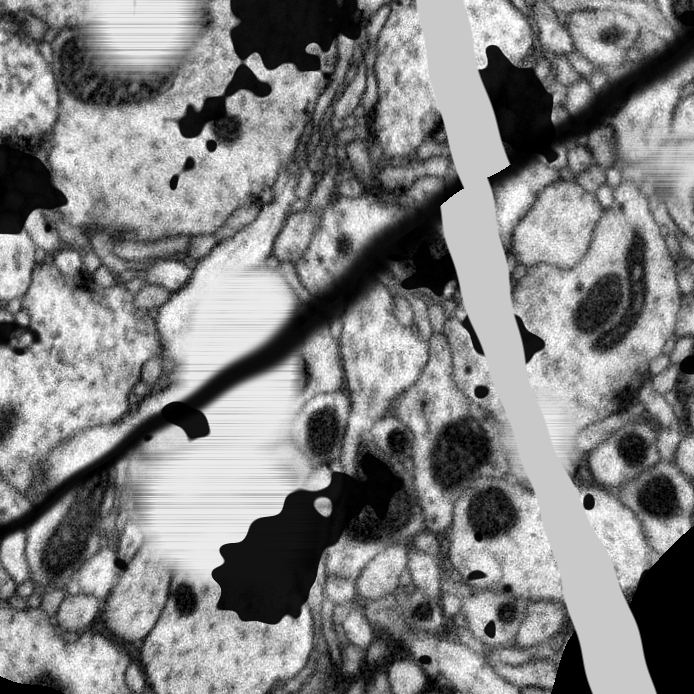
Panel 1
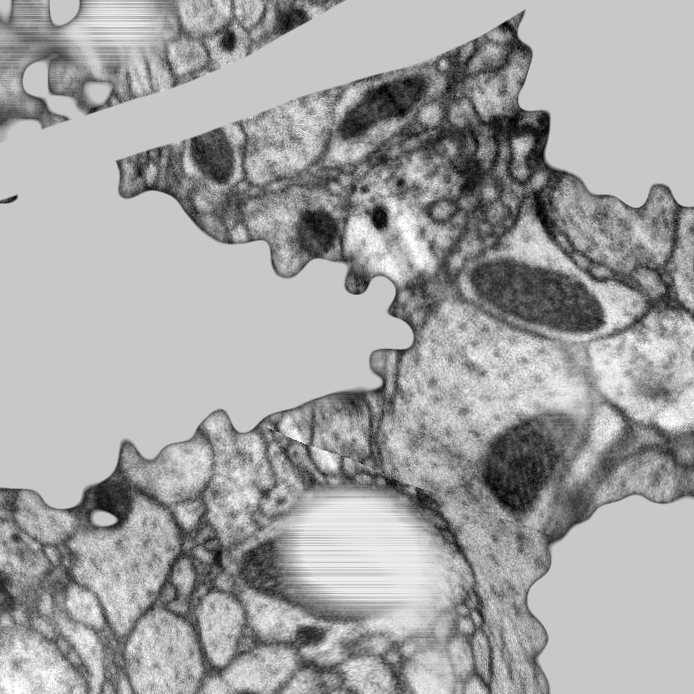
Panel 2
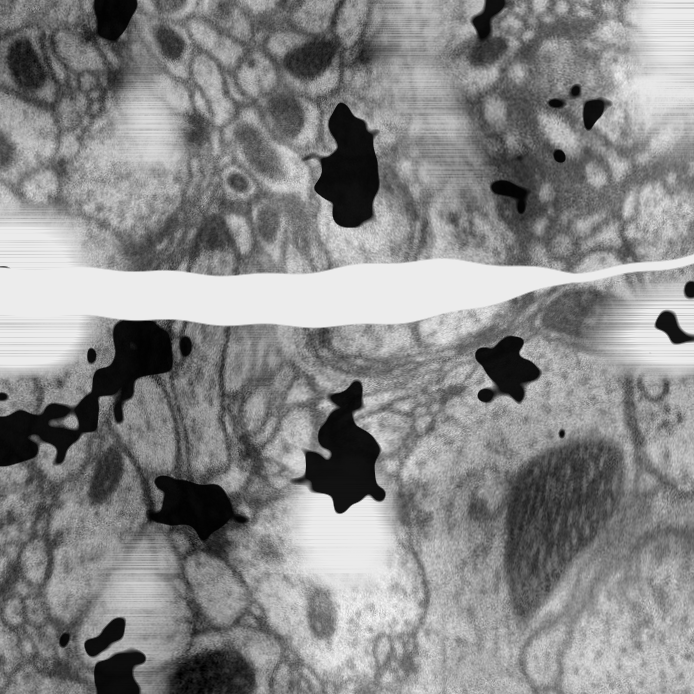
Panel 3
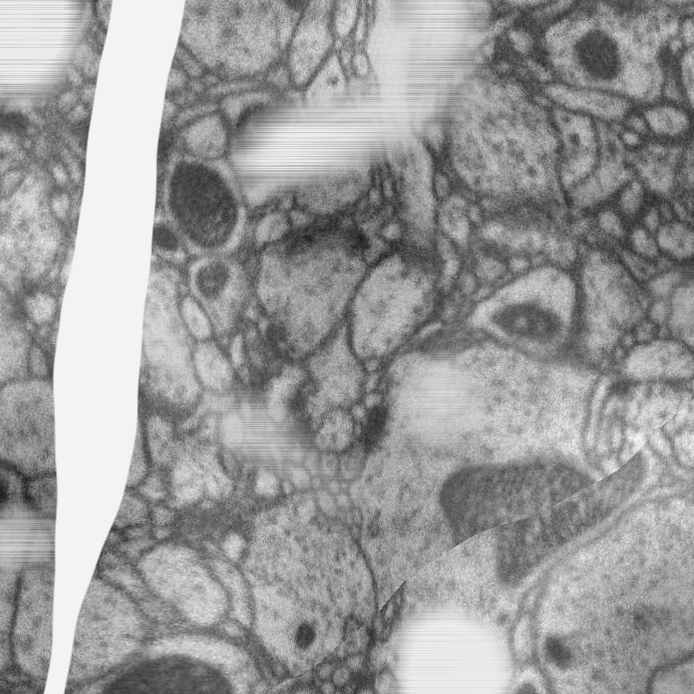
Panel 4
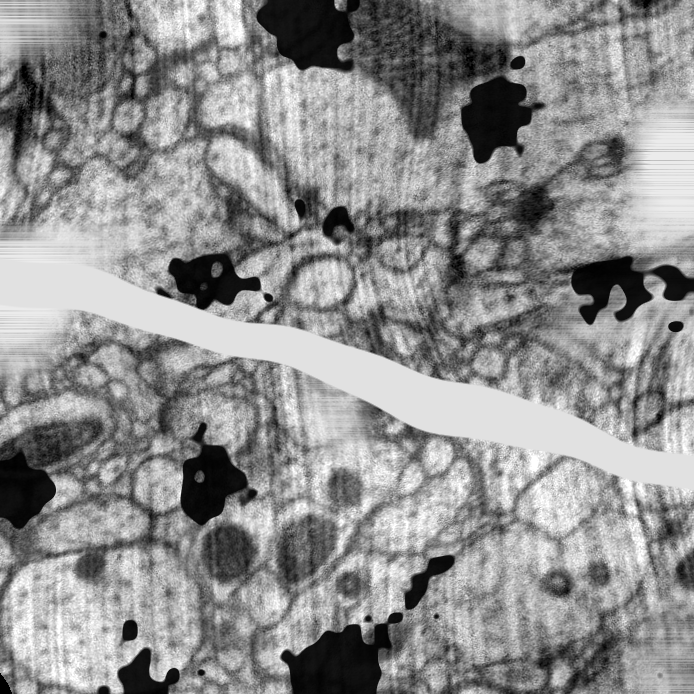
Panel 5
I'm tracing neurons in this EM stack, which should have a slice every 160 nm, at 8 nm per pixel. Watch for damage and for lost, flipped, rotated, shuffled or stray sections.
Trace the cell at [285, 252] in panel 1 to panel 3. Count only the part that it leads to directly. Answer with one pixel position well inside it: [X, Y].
[380, 432]

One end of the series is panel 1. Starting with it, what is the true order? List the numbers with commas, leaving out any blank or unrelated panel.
1, 5, 4, 3, 2

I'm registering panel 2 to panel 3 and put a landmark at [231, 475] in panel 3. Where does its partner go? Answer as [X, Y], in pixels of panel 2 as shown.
[268, 493]

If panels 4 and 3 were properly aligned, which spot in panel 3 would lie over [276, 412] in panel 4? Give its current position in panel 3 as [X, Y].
[297, 412]

